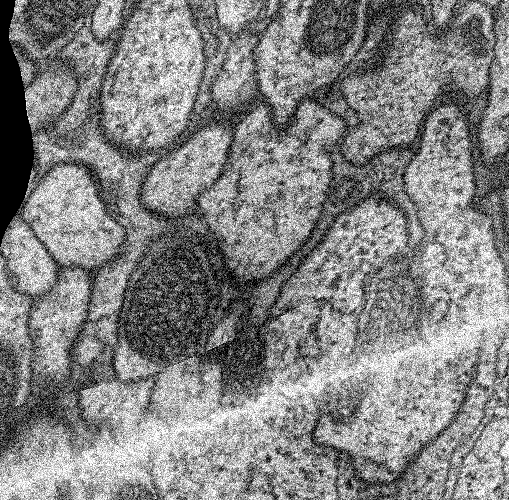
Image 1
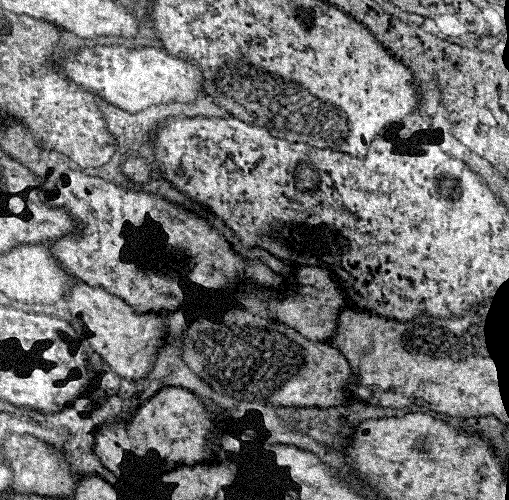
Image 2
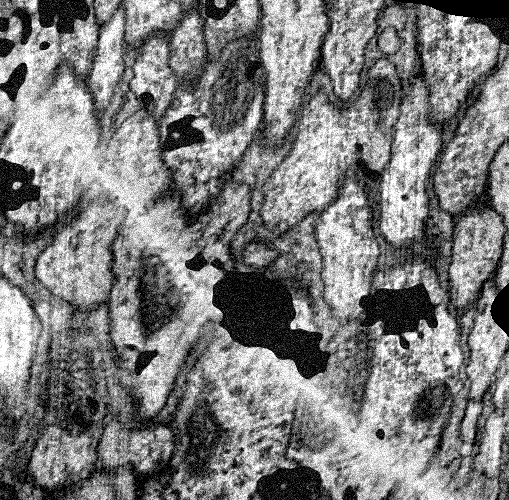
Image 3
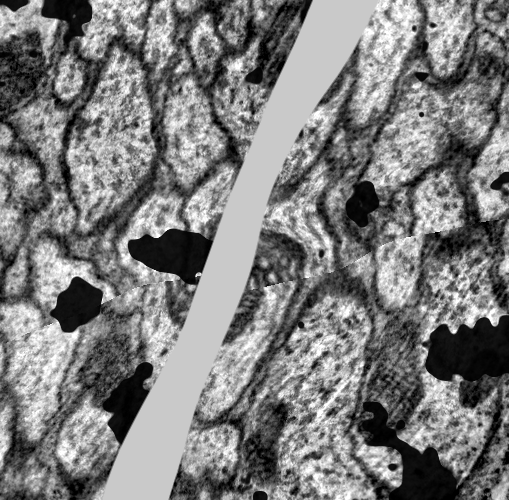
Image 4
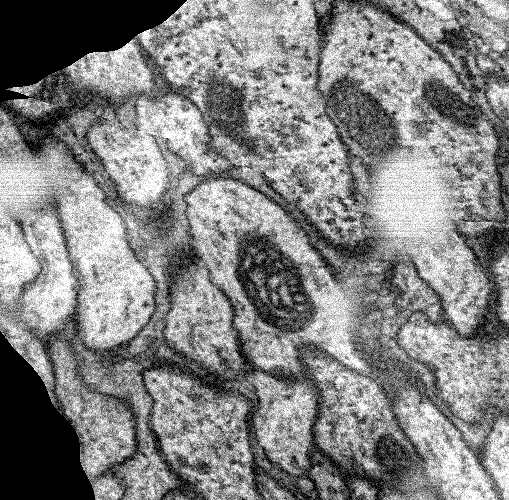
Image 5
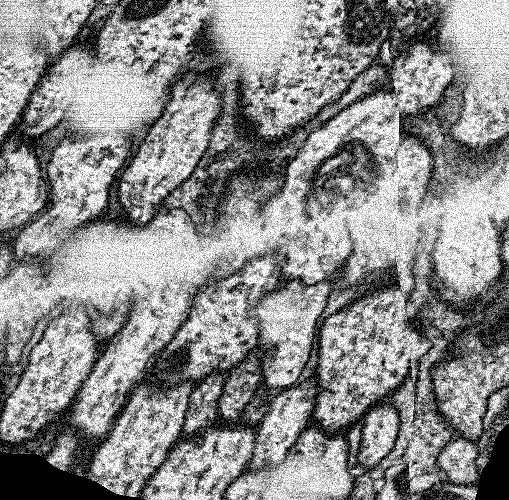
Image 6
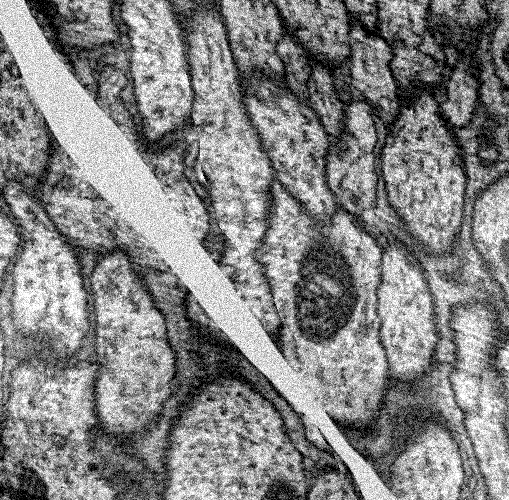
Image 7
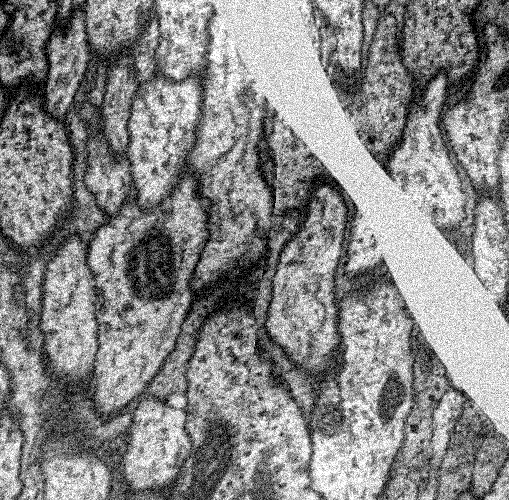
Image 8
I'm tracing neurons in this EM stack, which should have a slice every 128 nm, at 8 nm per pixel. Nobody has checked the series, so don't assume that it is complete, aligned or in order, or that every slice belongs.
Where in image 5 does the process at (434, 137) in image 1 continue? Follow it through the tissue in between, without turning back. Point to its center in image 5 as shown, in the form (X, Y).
(443, 260)

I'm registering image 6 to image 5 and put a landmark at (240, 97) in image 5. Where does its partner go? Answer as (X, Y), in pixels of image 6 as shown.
(349, 18)

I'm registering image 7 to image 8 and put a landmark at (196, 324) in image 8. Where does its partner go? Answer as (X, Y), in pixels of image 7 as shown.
(274, 408)

